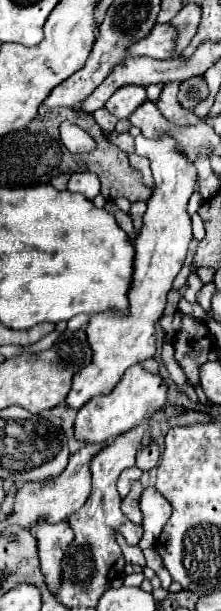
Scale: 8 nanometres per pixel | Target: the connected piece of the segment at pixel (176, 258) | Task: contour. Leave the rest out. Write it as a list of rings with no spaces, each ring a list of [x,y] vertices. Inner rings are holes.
[[[163,133],[159,139],[147,139],[139,135],[134,141],[135,153],[151,161],[155,191],[147,201],[143,227],[135,241],[135,273],[129,293],[131,313],[127,317],[107,317],[107,313],[99,313],[89,319],[87,337],[93,349],[93,361],[73,377],[73,389],[67,395],[67,405],[73,409],[79,409],[87,399],[95,395],[109,393],[109,389],[117,385],[127,367],[155,355],[155,325],[163,315],[167,293],[171,291],[173,279],[183,267],[193,239],[191,219],[187,213],[187,203],[197,191],[197,169],[193,161],[167,133]]]

